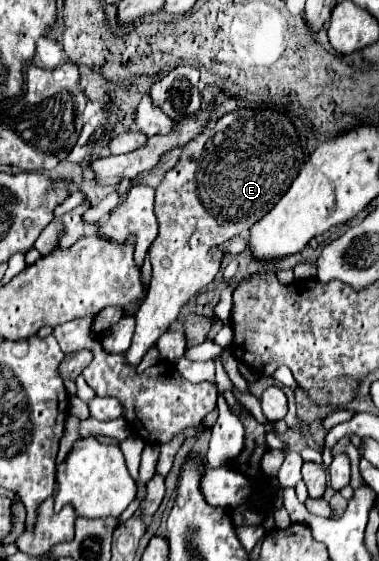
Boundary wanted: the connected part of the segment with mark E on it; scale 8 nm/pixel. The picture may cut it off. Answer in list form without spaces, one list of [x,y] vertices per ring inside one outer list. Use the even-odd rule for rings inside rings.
[[[237,109],[217,123],[197,135],[181,151],[181,157],[173,169],[169,169],[163,181],[155,189],[155,217],[159,223],[159,235],[149,247],[149,259],[153,265],[153,277],[147,291],[147,299],[139,307],[135,321],[137,329],[133,335],[133,345],[125,353],[129,365],[139,365],[147,349],[151,349],[157,339],[169,329],[177,319],[181,307],[205,285],[209,285],[219,267],[223,253],[211,253],[213,247],[223,245],[237,233],[247,233],[277,201],[287,187],[295,181],[299,167],[303,163],[303,147],[293,123],[275,109]]]

